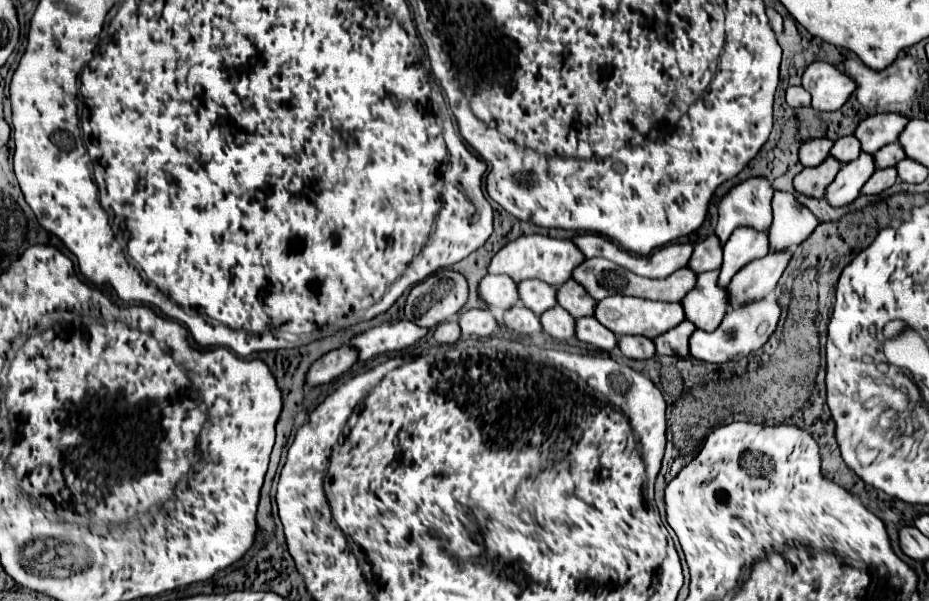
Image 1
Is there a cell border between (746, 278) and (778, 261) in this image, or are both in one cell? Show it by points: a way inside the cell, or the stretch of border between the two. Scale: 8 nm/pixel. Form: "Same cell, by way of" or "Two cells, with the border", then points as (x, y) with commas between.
Same cell, by way of (762, 270)

